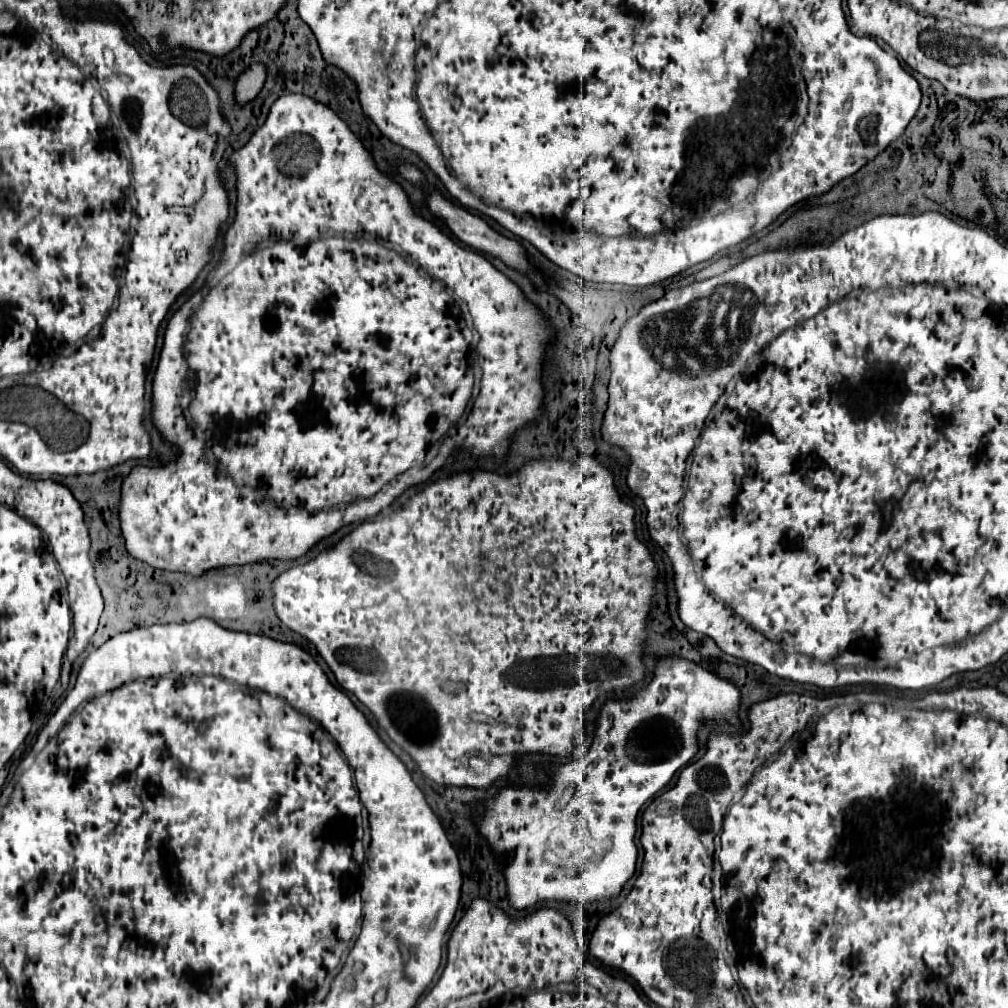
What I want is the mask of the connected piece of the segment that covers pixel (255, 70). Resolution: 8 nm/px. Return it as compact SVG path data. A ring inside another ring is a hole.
M252 65L248 71L244 71L240 75L240 79L234 85L234 101L238 105L246 105L250 103L262 89L266 79L266 67L260 65Z

